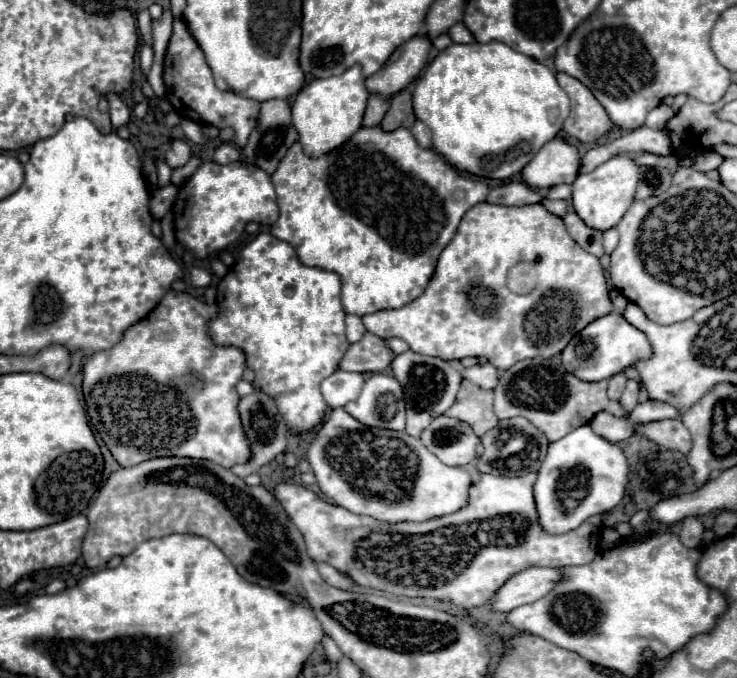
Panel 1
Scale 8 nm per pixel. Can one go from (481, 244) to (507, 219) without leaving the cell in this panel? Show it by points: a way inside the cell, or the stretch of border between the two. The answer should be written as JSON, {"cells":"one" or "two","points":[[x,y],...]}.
{"cells":"one","points":[[488,245]]}

